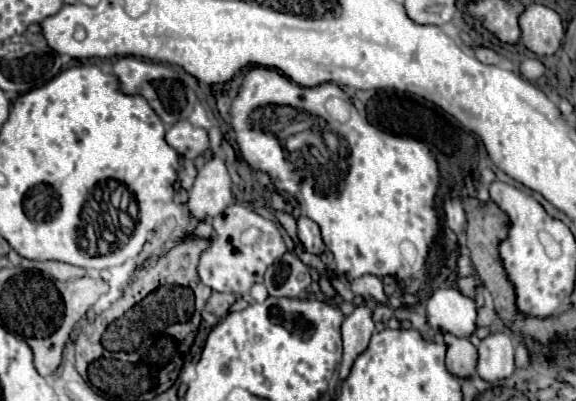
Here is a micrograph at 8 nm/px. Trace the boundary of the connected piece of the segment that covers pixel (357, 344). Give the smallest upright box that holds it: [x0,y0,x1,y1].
[339,305,375,381]

